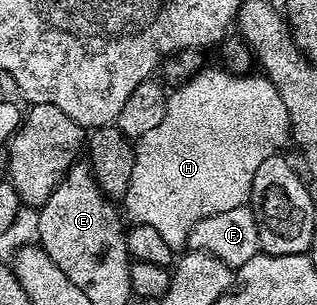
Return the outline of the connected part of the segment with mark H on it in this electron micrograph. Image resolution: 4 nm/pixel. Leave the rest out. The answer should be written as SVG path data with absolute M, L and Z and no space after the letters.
M203 66L195 71L181 85L175 86L178 87L175 91L171 90L169 92L164 121L160 121L160 125L156 125L156 129L150 130L149 133L144 133L134 143L132 181L128 185L124 196L124 204L126 203L126 211L124 207L125 218L131 224L143 223L144 225L152 225L152 229L156 229L160 233L160 237L164 237L164 241L168 241L168 245L175 249L182 249L187 246L190 230L200 221L204 221L204 217L212 217L216 213L224 213L228 209L247 206L250 201L252 177L256 177L256 169L260 169L260 165L264 165L264 161L268 161L268 157L279 154L283 150L282 146L285 145L286 139L288 143L288 140L291 138L288 109L284 105L280 93L276 93L276 89L271 85L269 79L258 73L231 73L221 66L219 66L220 68L205 67Z

